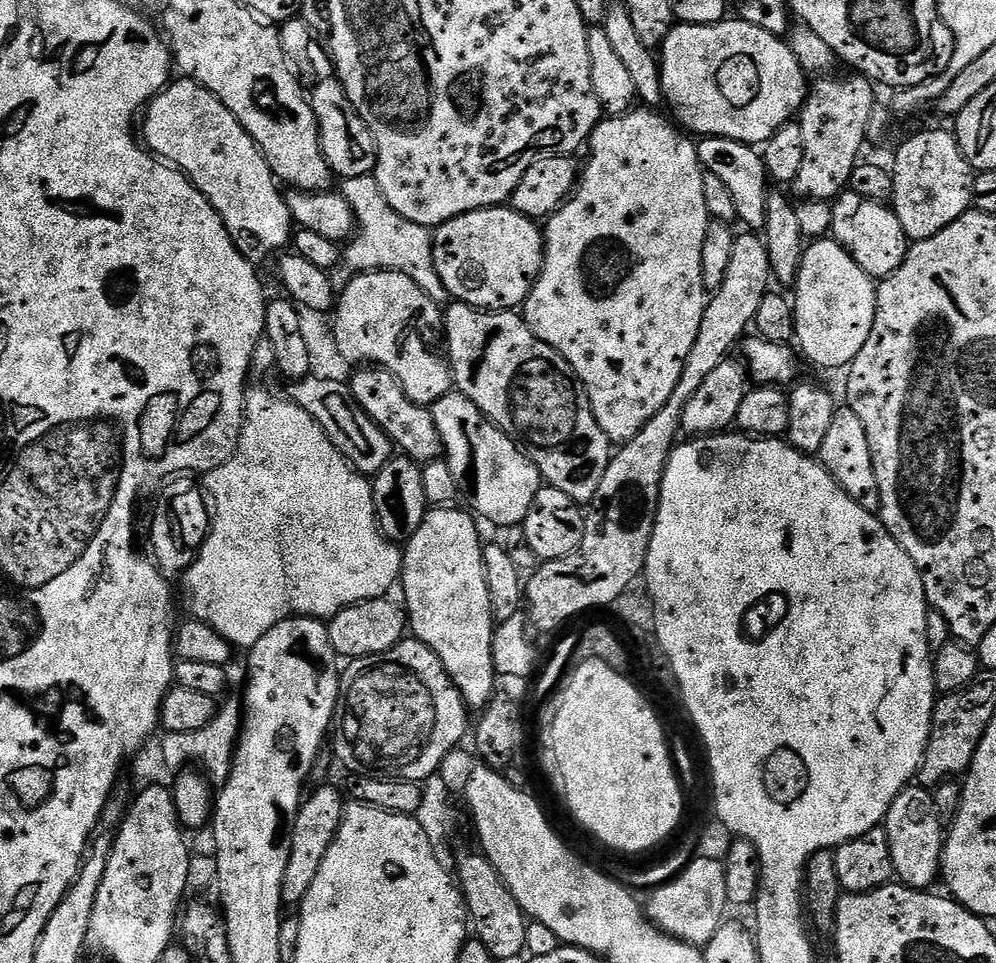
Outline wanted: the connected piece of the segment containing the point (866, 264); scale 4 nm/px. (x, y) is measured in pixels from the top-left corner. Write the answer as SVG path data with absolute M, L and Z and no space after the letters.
M850 190L837 196L832 204L831 239L842 245L846 254L862 266L864 273L873 278L883 278L894 274L898 266L906 258L910 247L907 234L902 230L902 222L898 222L898 214L888 204L870 202L870 198L862 198Z

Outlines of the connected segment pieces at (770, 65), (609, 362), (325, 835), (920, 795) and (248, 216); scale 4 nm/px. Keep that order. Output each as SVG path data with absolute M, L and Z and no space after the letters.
M725 18L710 26L677 23L659 49L658 59L662 90L667 107L672 107L671 115L676 115L675 119L689 133L697 132L700 138L725 136L743 144L762 146L799 113L808 97L809 77L787 43L739 18Z
M636 106L620 116L601 119L596 125L586 144L588 165L585 168L583 165L579 173L578 187L557 212L547 217L543 225L544 265L522 305L523 318L532 333L554 350L558 350L558 354L562 354L566 362L570 362L574 374L578 374L598 426L602 426L604 433L616 446L634 438L634 434L638 434L638 430L642 430L642 426L646 426L646 422L654 418L654 414L658 414L662 406L666 406L666 398L674 394L674 386L678 386L678 378L682 378L682 366L686 366L686 358L690 358L690 349L694 346L694 338L698 338L698 326L702 326L706 303L706 289L702 278L702 242L706 242L710 217L706 210L706 197L702 194L705 171L700 166L696 144L688 141L689 137L675 123L668 124L667 115L664 117L659 116L660 114L647 106Z
M328 784L311 796L312 793L301 803L296 821L292 823L290 862L286 866L286 878L282 878L282 898L288 906L304 903L310 886L314 886L314 878L318 878L318 870L322 870L322 858L326 858L344 821L346 799L334 785Z
M919 786L903 788L898 798L894 798L882 827L888 835L892 870L899 883L909 888L931 889L942 872L940 863L946 839L946 825L940 820L933 793Z
M173 79L164 91L148 101L143 116L142 140L147 151L179 168L190 183L207 198L210 206L218 210L229 232L233 234L245 232L250 239L257 240L268 252L279 253L284 250L279 248L284 248L287 244L289 247L293 243L294 221L280 181L272 173L272 167L266 162L254 138L250 138L250 134L240 125L238 118L234 118L234 114L230 114L228 107L214 94L210 94L210 90L206 90L194 80Z

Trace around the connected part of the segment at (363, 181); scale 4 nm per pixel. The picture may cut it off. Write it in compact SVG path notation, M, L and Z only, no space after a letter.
M375 175L350 178L344 180L342 191L346 202L356 215L356 231L347 241L342 252L343 267L353 268L353 273L361 272L401 272L406 274L431 300L444 302L449 299L442 278L438 278L438 270L432 261L433 233L427 228L418 226L418 222L410 222L386 202L382 190L378 186Z

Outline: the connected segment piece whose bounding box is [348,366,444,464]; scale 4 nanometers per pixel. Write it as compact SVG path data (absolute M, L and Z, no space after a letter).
M366 366L349 381L356 404L391 438L393 445L419 464L443 457L444 443L437 432L431 409L414 403L396 378L384 368Z

